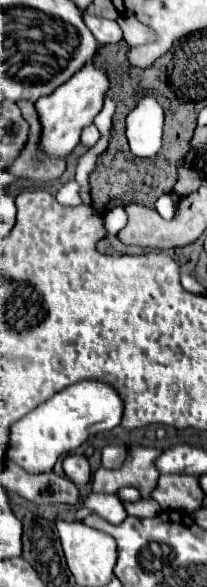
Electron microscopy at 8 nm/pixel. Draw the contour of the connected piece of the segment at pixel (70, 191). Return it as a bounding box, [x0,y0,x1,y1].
[56,181,82,207]

